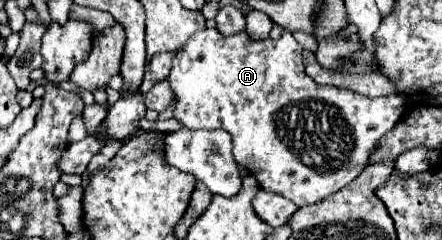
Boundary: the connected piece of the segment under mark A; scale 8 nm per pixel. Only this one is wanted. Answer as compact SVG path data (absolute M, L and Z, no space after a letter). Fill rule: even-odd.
M206 28L188 41L188 47L176 53L168 77L176 95L174 117L188 129L226 129L232 135L232 153L238 165L250 171L262 189L276 191L298 207L318 203L352 183L368 165L368 155L378 139L404 115L404 95L366 97L350 89L316 83L304 73L302 47L290 31L284 31L278 41L254 41L246 31L236 35L218 33L216 28Z

